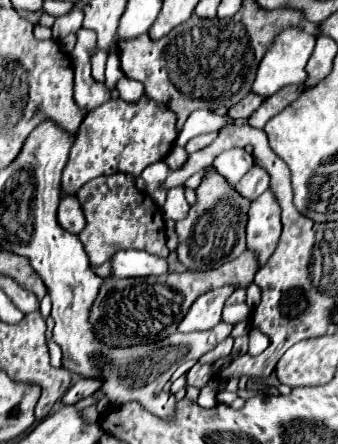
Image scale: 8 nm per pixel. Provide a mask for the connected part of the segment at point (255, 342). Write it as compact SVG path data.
M252 327L248 337L250 337L250 349L248 349L250 355L258 355L268 347L268 337L258 327Z

